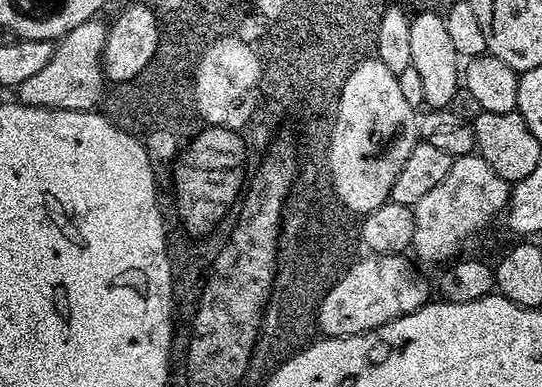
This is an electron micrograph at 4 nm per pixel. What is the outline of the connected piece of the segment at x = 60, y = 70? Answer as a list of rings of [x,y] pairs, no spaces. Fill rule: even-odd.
[[[93,20],[78,24],[55,43],[52,59],[46,68],[34,74],[18,87],[19,101],[34,108],[51,110],[80,110],[94,108],[103,96],[104,49],[108,39],[108,26]]]

